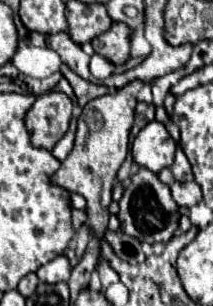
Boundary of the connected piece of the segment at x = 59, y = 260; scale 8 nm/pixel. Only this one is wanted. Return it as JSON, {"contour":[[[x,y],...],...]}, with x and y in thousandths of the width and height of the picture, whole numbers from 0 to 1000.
{"contour":[[[268,837],[258,850],[202,863],[183,882],[174,882],[174,908],[192,922],[221,922],[221,928],[268,928],[268,922],[315,922],[324,915],[324,895],[333,895],[333,876],[324,876],[324,850],[305,837]]]}

